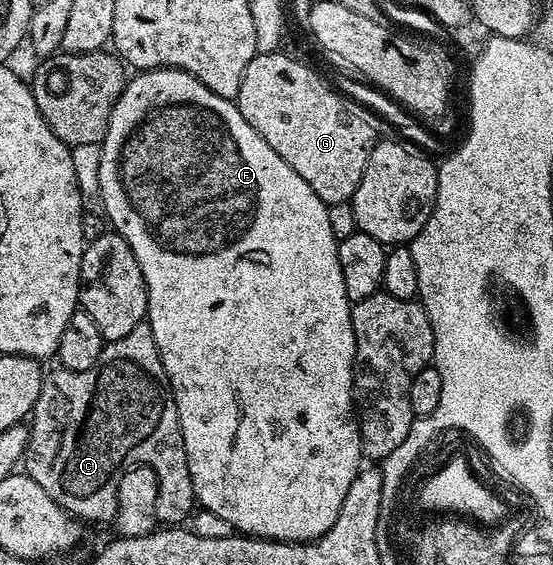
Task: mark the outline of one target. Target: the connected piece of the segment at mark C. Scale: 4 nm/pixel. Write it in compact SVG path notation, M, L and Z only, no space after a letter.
M147 321L138 324L130 336L122 336L122 340L114 340L105 345L102 356L98 356L98 364L94 368L86 368L86 372L74 372L63 368L56 368L53 374L49 373L42 384L42 392L38 392L38 400L34 404L30 415L30 429L28 432L28 447L24 449L22 459L23 473L30 475L34 484L42 487L42 492L46 496L53 498L56 503L67 510L69 514L77 519L85 518L88 522L108 522L111 523L116 516L118 508L118 484L122 476L133 466L149 466L156 473L156 483L158 484L158 496L156 497L156 520L160 524L184 524L189 521L194 510L196 493L190 480L190 468L186 460L186 448L182 444L182 432L180 431L180 421L178 420L178 408L172 395L172 385L168 382L168 377L162 364L162 356L158 352L158 344L154 344L154 332L148 327Z

